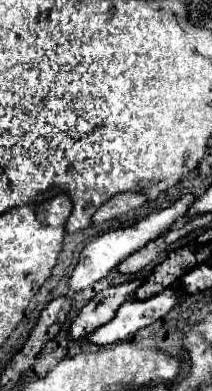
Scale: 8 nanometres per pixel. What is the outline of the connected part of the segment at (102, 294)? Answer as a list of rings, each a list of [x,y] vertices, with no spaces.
[[[131,279],[123,285],[107,287],[107,289],[99,291],[79,311],[79,315],[71,321],[71,337],[73,339],[83,339],[91,331],[99,329],[103,323],[109,323],[111,317],[115,317],[121,303],[135,297],[135,291],[137,291],[137,287],[141,287],[141,283],[143,283],[143,279]]]

